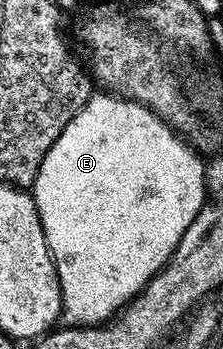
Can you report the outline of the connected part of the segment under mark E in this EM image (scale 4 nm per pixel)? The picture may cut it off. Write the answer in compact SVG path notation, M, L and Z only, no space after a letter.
M109 96L99 97L97 104L96 100L86 104L74 116L63 130L63 134L59 134L59 138L51 146L51 150L47 150L37 171L37 177L31 185L31 195L37 204L37 212L41 215L41 225L45 231L49 248L53 252L53 261L57 263L57 277L61 280L63 320L69 326L100 326L112 321L115 314L120 313L129 301L145 287L146 283L165 267L165 263L173 257L173 251L179 246L183 234L187 234L187 226L191 226L191 222L195 222L195 218L207 204L207 200L205 200L205 196L207 197L205 164L196 156L198 153L192 147L189 149L180 140L182 137L170 125L166 124L160 116L156 116L154 112L149 111L148 108L144 108L142 104L130 102L125 98Z

